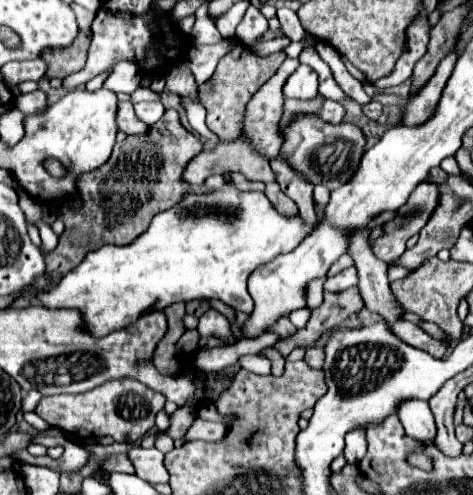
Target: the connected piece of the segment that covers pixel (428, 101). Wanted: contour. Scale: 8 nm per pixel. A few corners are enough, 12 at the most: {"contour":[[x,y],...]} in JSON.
{"contour":[[456,51],[440,61],[434,77],[408,97],[406,125],[424,125],[436,113],[456,63]]}

